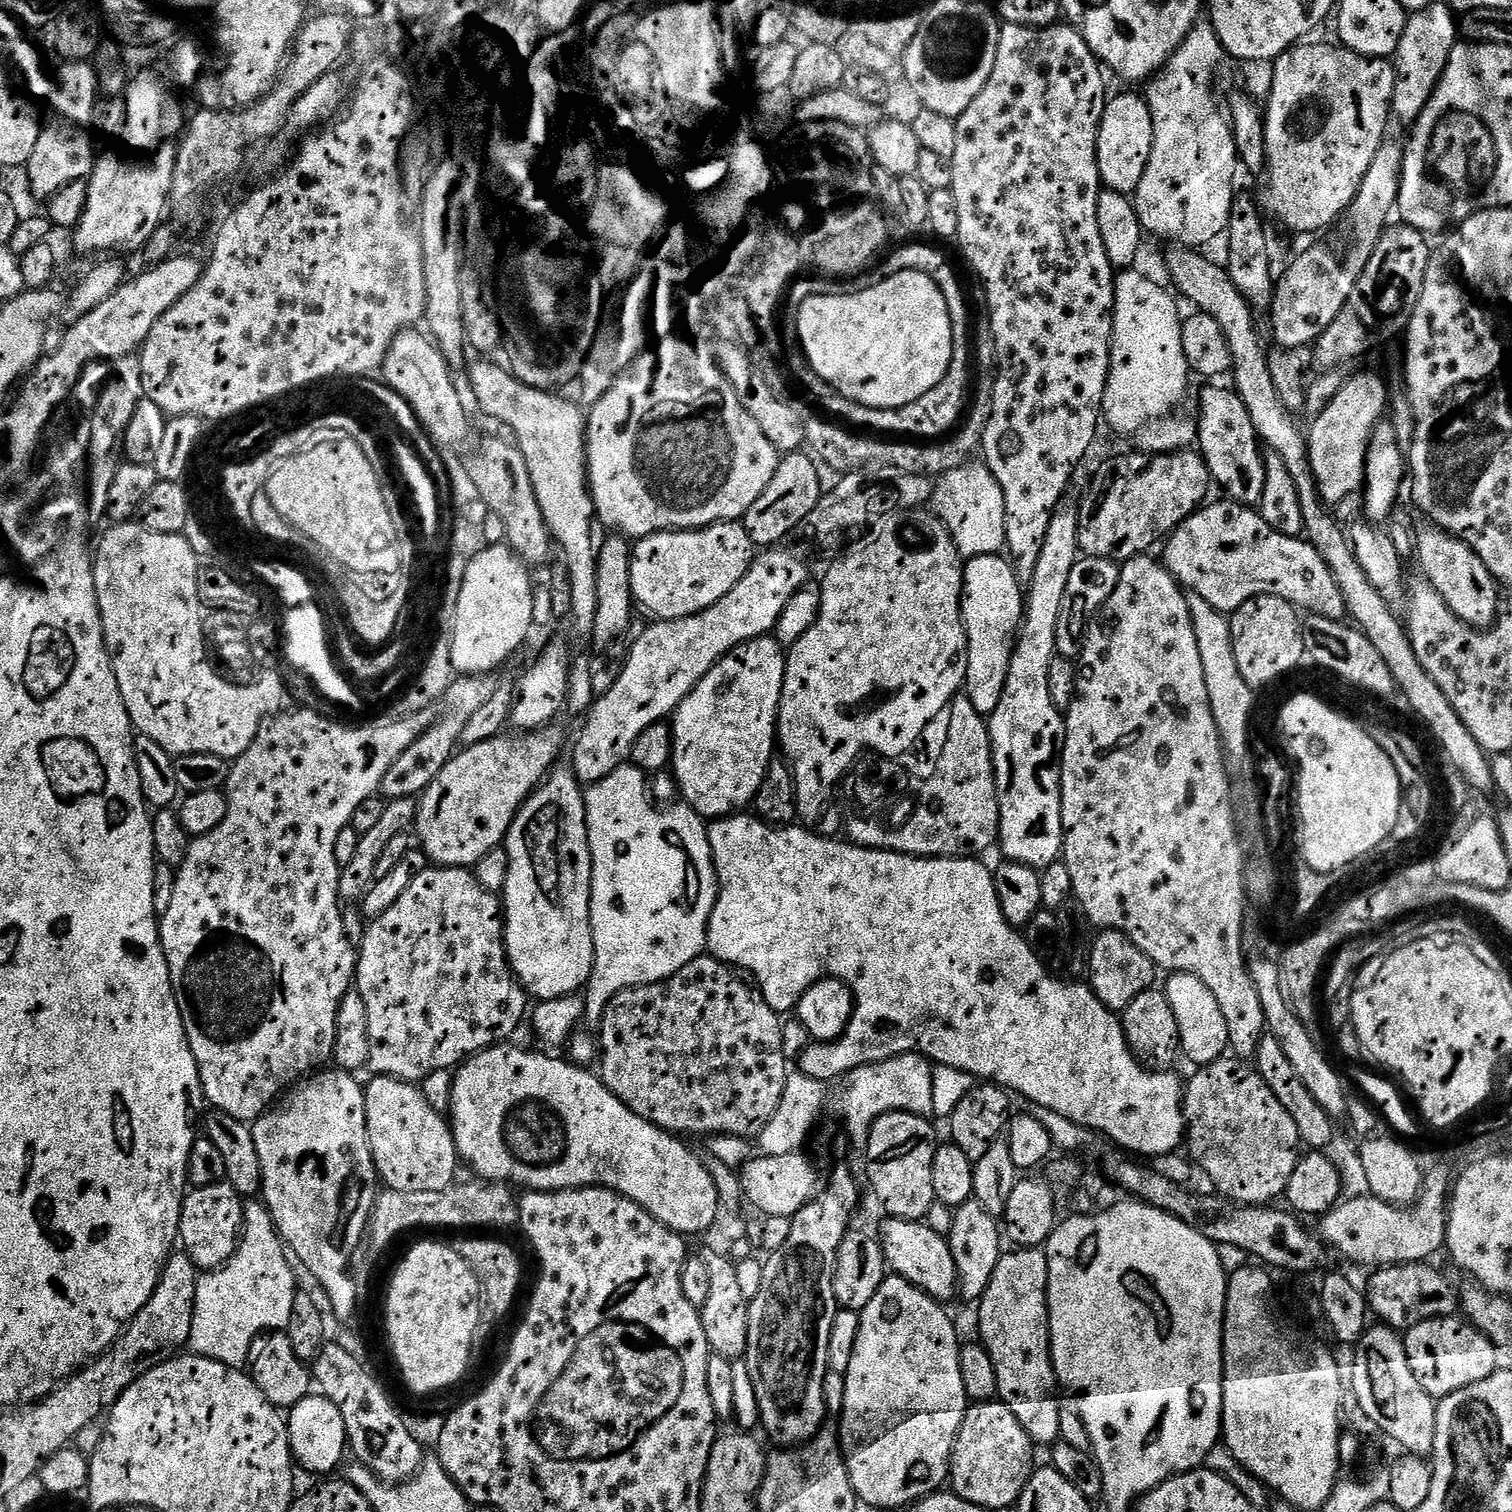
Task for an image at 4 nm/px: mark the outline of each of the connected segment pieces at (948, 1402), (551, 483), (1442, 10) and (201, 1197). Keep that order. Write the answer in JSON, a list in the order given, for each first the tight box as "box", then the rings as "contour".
[{"box":[838,1274,970,1508],"contour":[[[888,1274],[874,1298],[870,1298],[862,1310],[865,1321],[896,1320],[893,1324],[878,1325],[877,1336],[861,1334],[856,1339],[852,1361],[842,1376],[844,1421],[838,1427],[842,1452],[857,1497],[876,1508],[911,1506],[941,1491],[950,1476],[954,1442],[968,1413],[970,1401],[966,1386],[962,1386],[962,1340],[956,1337],[951,1318],[940,1308],[943,1307],[916,1287],[911,1279]]]},{"box":[468,358,594,546],"contour":[[[480,358],[468,372],[472,383],[472,396],[476,404],[488,416],[504,420],[504,424],[516,435],[524,464],[528,467],[528,480],[536,491],[540,503],[539,515],[553,533],[560,535],[564,546],[572,546],[584,540],[592,532],[594,509],[588,490],[586,461],[584,459],[584,434],[586,416],[560,396],[551,391],[533,388],[519,375],[511,376],[504,368],[491,364],[491,359]]]},{"box":[1392,3,1458,122],"contour":[[[1433,3],[1432,7],[1413,12],[1407,17],[1404,33],[1396,47],[1394,67],[1396,70],[1396,89],[1392,99],[1395,119],[1412,122],[1422,113],[1427,100],[1436,88],[1452,48],[1458,43],[1453,13],[1443,3]]]},{"box":[179,1182,245,1270],"contour":[[[221,1182],[192,1188],[185,1195],[184,1205],[180,1211],[179,1239],[194,1257],[197,1269],[215,1270],[224,1265],[236,1253],[236,1246],[240,1242],[240,1233],[244,1227],[245,1201],[241,1193],[231,1182]]]}]

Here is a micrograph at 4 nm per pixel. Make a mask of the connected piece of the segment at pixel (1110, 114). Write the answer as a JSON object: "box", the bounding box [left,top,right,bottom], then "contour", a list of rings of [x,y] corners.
{"box":[1096,92,1154,194],"contour":[[[1124,92],[1113,100],[1111,97],[1104,105],[1096,143],[1098,170],[1103,187],[1125,194],[1135,193],[1150,162],[1153,146],[1154,122],[1147,99],[1143,95],[1135,96],[1132,92]]]}

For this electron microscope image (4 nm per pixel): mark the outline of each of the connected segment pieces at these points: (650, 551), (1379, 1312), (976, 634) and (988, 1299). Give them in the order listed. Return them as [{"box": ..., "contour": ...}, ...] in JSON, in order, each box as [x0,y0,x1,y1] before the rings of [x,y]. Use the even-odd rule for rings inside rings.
[{"box":[632,522,753,620],"contour":[[[740,522],[712,524],[703,530],[687,532],[656,532],[653,536],[647,536],[646,539],[639,541],[632,552],[632,594],[635,603],[639,607],[641,604],[646,611],[653,612],[653,617],[677,620],[693,616],[714,606],[718,598],[726,598],[726,594],[730,594],[730,590],[738,586],[753,559],[752,539]]]},{"box":[1364,1262,1461,1330],"contour":[[[1432,1262],[1384,1266],[1373,1272],[1376,1273],[1364,1285],[1367,1309],[1391,1328],[1402,1330],[1440,1316],[1456,1316],[1461,1311],[1461,1293],[1456,1293],[1451,1278],[1439,1272]]]},{"box":[960,555,1024,717],"contour":[[[978,555],[965,561],[963,594],[960,596],[960,616],[967,634],[967,672],[964,692],[980,716],[988,717],[997,709],[1005,689],[1018,630],[1011,626],[1007,616],[1012,608],[1008,600],[1023,605],[1024,588],[1013,563],[1003,555]]]},{"box":[978,1248,1062,1445],"contour":[[[1040,1248],[1008,1250],[990,1278],[988,1289],[978,1301],[980,1307],[980,1336],[985,1350],[994,1362],[994,1374],[998,1374],[998,1400],[1018,1418],[1022,1430],[1032,1439],[1033,1445],[1052,1444],[1060,1437],[1060,1410],[1062,1401],[1056,1393],[1058,1381],[1052,1361],[1052,1335],[1048,1321],[1048,1254]]]}]

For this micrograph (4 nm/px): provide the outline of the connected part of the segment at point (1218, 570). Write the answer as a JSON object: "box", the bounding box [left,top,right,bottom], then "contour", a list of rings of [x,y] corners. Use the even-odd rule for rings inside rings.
{"box":[1162,498,1345,621],"contour":[[[1224,498],[1221,504],[1209,503],[1207,506],[1201,507],[1199,510],[1192,513],[1188,519],[1182,521],[1182,523],[1170,533],[1167,537],[1164,548],[1164,560],[1162,559],[1163,567],[1166,569],[1168,575],[1175,579],[1181,589],[1187,590],[1193,597],[1210,602],[1210,606],[1214,606],[1220,612],[1225,614],[1231,614],[1236,611],[1237,608],[1241,608],[1248,600],[1253,600],[1256,596],[1277,596],[1283,600],[1288,600],[1297,609],[1306,609],[1309,613],[1319,614],[1323,617],[1327,617],[1329,620],[1339,621],[1341,617],[1345,615],[1343,596],[1338,590],[1338,586],[1334,584],[1334,579],[1331,578],[1330,570],[1324,565],[1322,558],[1319,557],[1315,549],[1311,545],[1305,542],[1303,539],[1295,536],[1287,536],[1286,534],[1279,533],[1278,530],[1274,530],[1269,526],[1266,521],[1260,516],[1259,511],[1255,507],[1245,506],[1233,502],[1231,499]]]}

